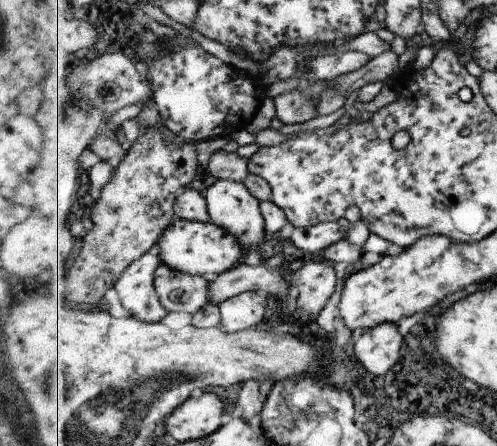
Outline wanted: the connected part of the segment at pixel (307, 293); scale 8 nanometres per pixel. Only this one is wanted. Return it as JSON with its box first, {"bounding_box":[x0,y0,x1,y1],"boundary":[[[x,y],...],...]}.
{"bounding_box":[299,259,337,316],"boundary":[[[315,259],[301,268],[299,276],[299,314],[309,312],[309,316],[319,316],[327,306],[331,296],[337,292],[336,268],[326,259]]]}

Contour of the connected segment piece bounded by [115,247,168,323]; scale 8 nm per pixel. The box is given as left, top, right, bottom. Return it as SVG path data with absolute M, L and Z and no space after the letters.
M154 247L131 264L115 284L122 306L133 317L149 323L159 323L168 313L154 286L157 268L162 264L159 253L160 249Z

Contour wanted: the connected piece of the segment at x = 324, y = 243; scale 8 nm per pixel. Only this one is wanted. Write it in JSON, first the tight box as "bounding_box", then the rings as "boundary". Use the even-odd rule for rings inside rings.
{"bounding_box":[290,221,347,256],"boundary":[[[344,221],[324,222],[309,228],[297,227],[290,236],[291,243],[314,256],[326,250],[332,244],[347,236],[347,224]]]}

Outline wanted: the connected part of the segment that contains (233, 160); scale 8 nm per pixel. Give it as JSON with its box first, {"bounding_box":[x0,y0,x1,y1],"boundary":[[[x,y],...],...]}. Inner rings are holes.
{"bounding_box":[208,150,251,182],"boundary":[[[218,150],[210,156],[208,172],[217,180],[228,179],[231,181],[244,182],[251,173],[248,160],[239,157],[236,152]]]}

